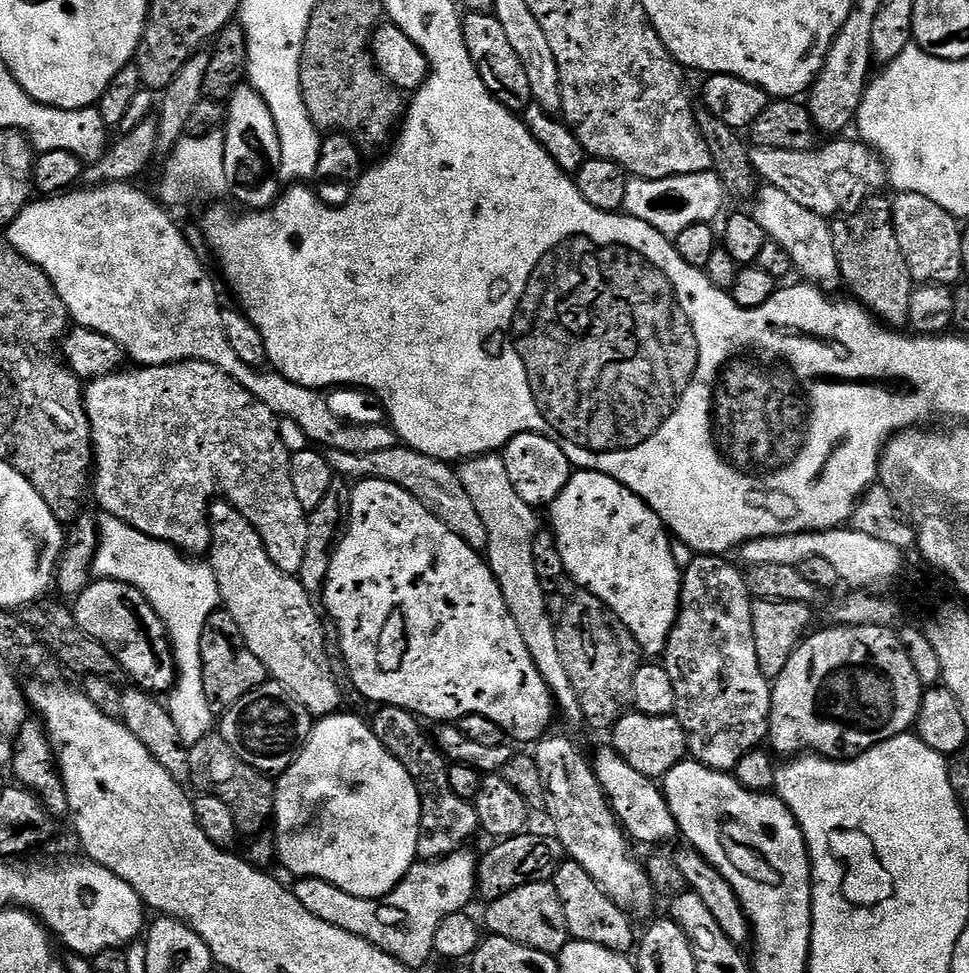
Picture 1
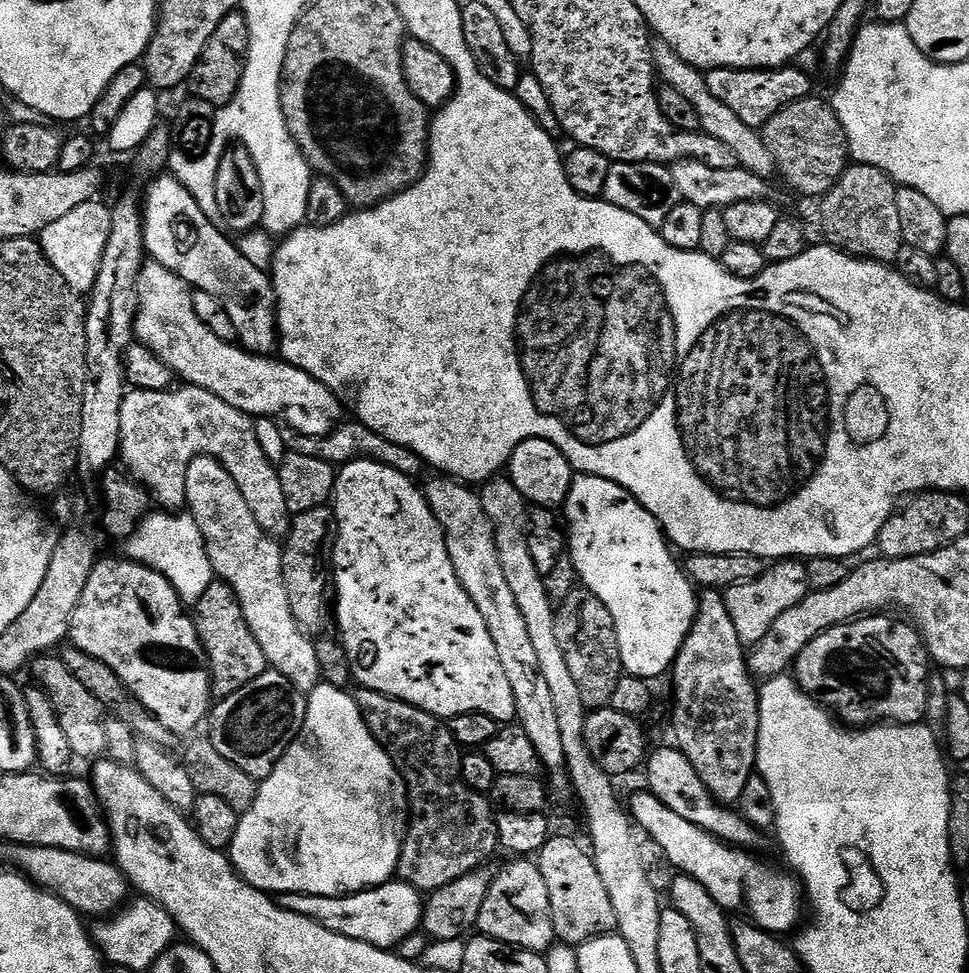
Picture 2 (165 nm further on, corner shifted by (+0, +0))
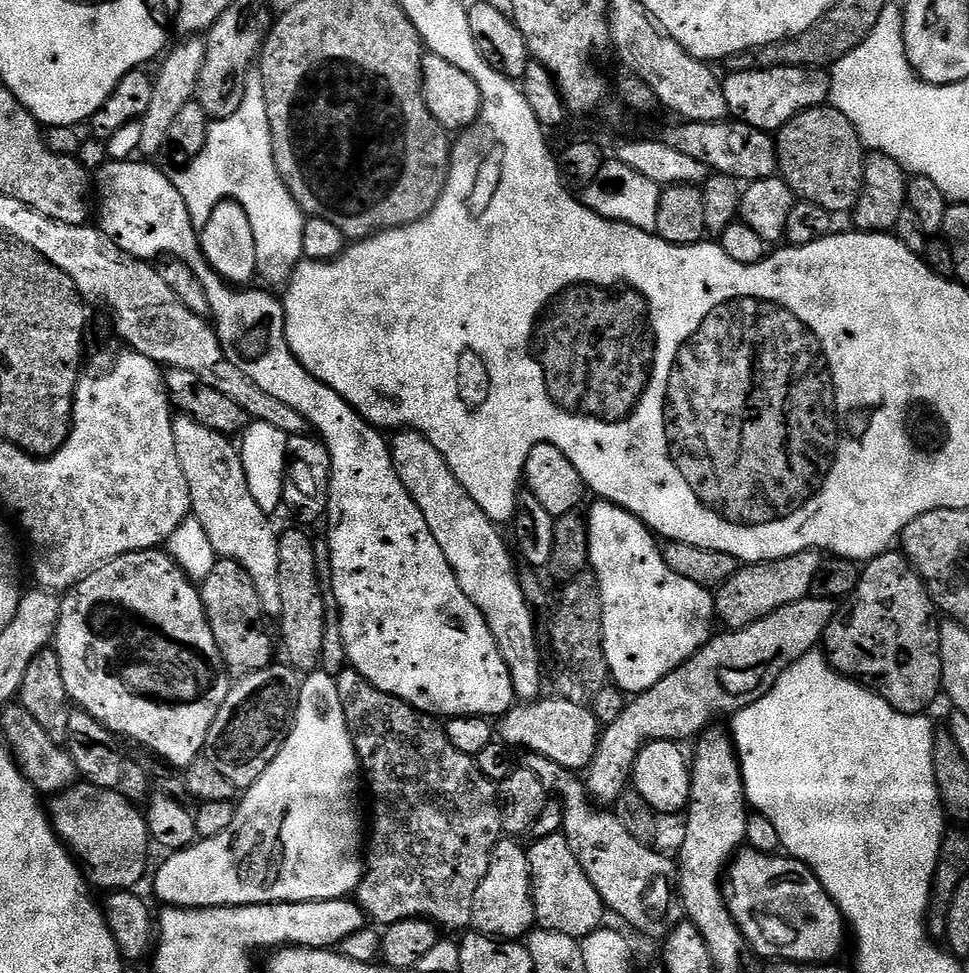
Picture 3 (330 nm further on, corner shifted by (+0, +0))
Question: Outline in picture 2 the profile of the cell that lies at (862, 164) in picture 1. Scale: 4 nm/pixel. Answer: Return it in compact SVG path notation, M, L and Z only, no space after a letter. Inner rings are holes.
M663 42L652 44L652 62L656 65L659 79L667 87L678 90L678 94L684 95L690 101L690 106L694 106L703 135L718 138L718 142L722 142L722 146L728 148L731 159L739 167L750 170L756 176L768 178L773 175L772 156L766 150L763 135L757 129L746 126L746 122L742 122L742 118L738 118L734 110L729 110L723 102L718 102L718 98L714 98L714 94L710 94L707 75L701 69L678 58L676 51Z

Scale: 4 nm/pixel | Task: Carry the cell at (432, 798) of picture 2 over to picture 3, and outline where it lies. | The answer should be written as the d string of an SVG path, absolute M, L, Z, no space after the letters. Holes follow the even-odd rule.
M348 666L336 677L338 686L338 698L342 698L344 703L344 713L348 729L352 735L352 741L356 747L356 753L360 759L363 779L366 781L366 788L372 791L372 820L370 816L370 835L366 840L366 859L364 861L364 877L361 878L359 886L356 887L354 899L364 911L365 917L369 921L380 926L387 926L399 920L425 919L441 929L459 933L467 929L472 922L472 907L474 906L474 894L478 894L478 886L482 878L486 878L486 870L490 866L492 851L497 842L502 839L502 829L500 826L500 801L498 799L497 785L492 783L482 770L478 770L473 757L462 754L462 750L457 750L450 738L446 738L444 724L437 717L420 712L414 706L410 706L405 700L400 700L397 696L386 694L378 690L371 682L355 668Z

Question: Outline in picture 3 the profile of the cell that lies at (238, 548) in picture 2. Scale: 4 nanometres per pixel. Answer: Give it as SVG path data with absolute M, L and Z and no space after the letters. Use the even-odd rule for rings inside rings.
M183 414L175 417L172 429L174 430L174 446L178 450L178 462L182 462L182 474L186 474L186 482L190 490L191 515L198 522L202 522L202 530L206 530L206 538L210 538L210 546L214 546L217 557L238 562L244 567L246 574L254 578L265 617L279 617L282 610L282 586L278 578L280 537L277 529L272 529L272 524L268 521L271 520L269 513L264 512L250 494L239 447L221 432L210 430L199 420L193 420L192 417Z

